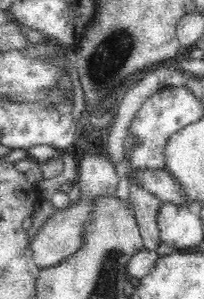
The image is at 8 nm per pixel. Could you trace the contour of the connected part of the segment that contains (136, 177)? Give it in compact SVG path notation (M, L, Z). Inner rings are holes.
M129 170L130 184L138 184L163 202L174 203L178 206L188 204L182 185L174 180L172 174L164 170Z

